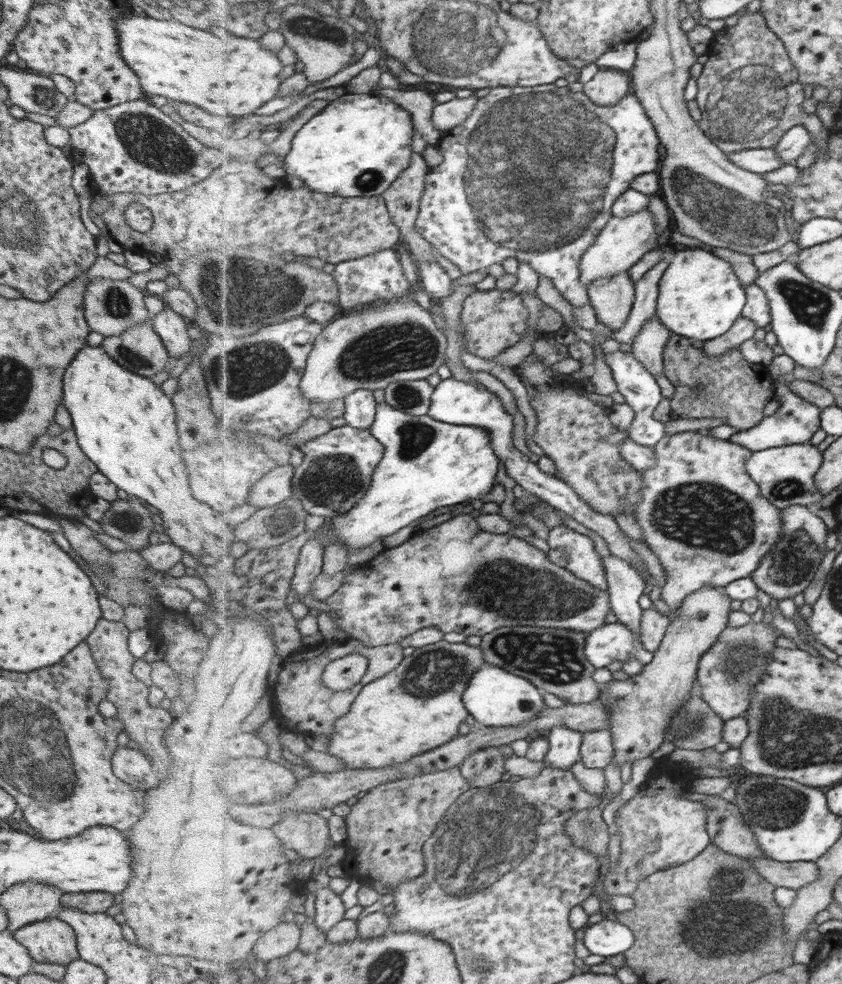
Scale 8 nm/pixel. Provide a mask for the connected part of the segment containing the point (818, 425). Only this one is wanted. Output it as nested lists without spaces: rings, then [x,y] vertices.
[[[775,380],[774,387],[777,391],[775,401],[780,407],[769,417],[765,417],[762,422],[745,431],[739,431],[729,440],[738,443],[740,446],[749,448],[753,452],[767,450],[775,447],[810,443],[817,430],[822,430],[822,408],[814,403],[799,397],[795,392],[789,390],[783,382]]]

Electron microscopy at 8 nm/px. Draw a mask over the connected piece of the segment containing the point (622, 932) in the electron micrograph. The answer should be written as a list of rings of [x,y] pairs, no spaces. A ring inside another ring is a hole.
[[[608,915],[586,930],[583,942],[591,954],[617,956],[633,946],[635,936],[629,926]]]

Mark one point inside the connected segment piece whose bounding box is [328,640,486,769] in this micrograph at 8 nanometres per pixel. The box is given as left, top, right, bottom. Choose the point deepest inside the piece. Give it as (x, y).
(389, 724)

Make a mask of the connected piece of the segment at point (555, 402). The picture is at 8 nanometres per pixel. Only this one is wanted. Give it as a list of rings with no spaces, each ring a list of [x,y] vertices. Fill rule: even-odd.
[[[555,386],[531,398],[530,406],[538,415],[533,435],[535,449],[553,460],[557,470],[563,473],[563,480],[575,489],[581,500],[597,514],[634,517],[644,480],[639,467],[623,458],[623,442],[631,435],[615,427],[610,418],[612,408],[597,406],[575,388],[561,388],[557,392]]]

